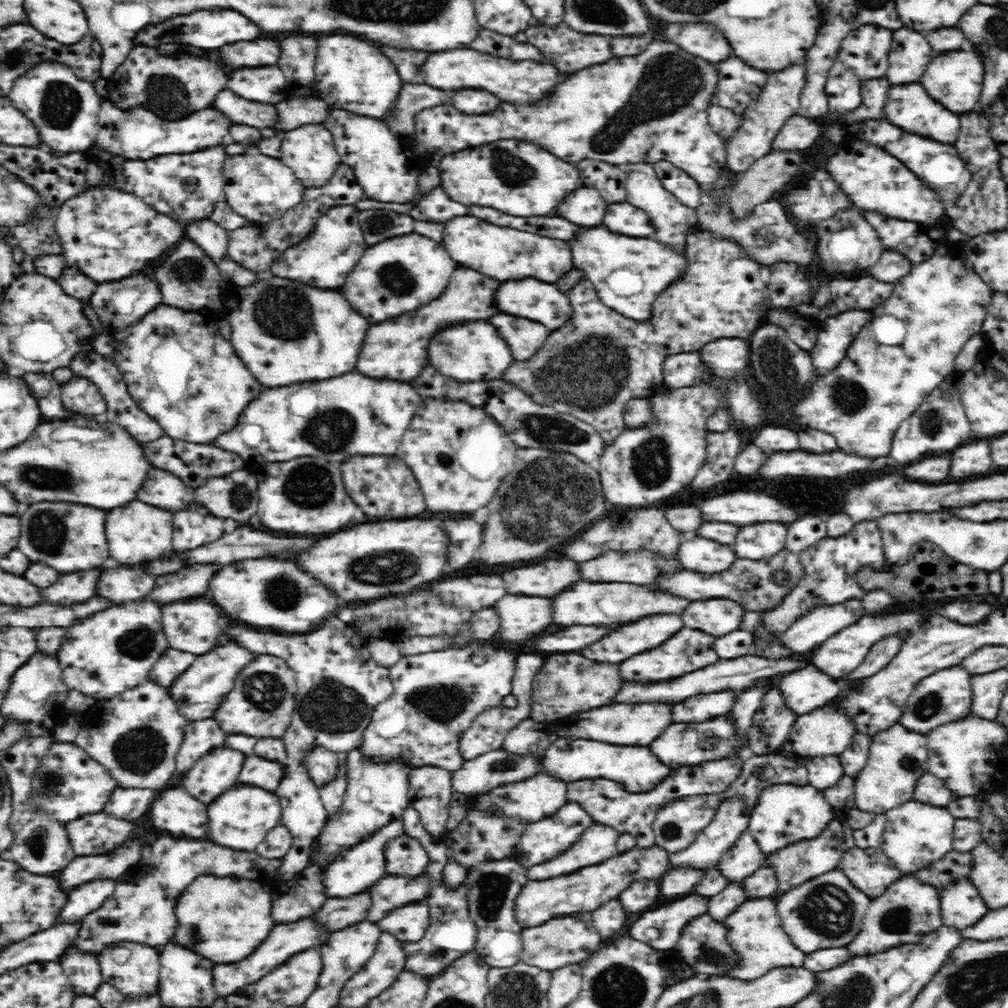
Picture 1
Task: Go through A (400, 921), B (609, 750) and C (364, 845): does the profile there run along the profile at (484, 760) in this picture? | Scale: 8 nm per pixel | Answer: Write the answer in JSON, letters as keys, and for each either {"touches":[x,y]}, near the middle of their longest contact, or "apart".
{"A":"apart","B":{"touches":[545,765]},"C":"apart"}

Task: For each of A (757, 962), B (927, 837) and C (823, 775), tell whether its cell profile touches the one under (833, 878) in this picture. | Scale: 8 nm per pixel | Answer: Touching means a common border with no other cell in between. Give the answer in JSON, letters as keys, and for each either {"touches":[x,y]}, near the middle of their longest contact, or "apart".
{"A":{"touches":[787,932]},"B":"apart","C":"apart"}

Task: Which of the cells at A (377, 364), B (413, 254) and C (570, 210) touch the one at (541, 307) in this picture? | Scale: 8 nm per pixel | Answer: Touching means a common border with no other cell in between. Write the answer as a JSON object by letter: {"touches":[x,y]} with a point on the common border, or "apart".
{"A":{"touches":[496,297]},"B":"apart","C":"apart"}

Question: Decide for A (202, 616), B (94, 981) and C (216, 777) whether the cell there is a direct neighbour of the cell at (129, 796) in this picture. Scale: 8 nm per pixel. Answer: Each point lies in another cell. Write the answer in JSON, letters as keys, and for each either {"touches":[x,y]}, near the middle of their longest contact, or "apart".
{"A":"apart","B":"apart","C":"apart"}

